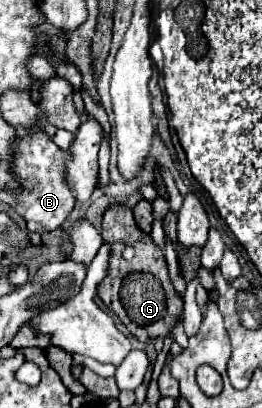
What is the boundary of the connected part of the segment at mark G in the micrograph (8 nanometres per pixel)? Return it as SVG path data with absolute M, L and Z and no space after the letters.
M110 205L102 221L102 237L112 247L110 273L98 285L98 297L108 309L112 309L128 331L140 341L154 337L168 337L182 315L182 297L176 293L164 251L152 243L152 239L136 225L132 209L126 205Z

